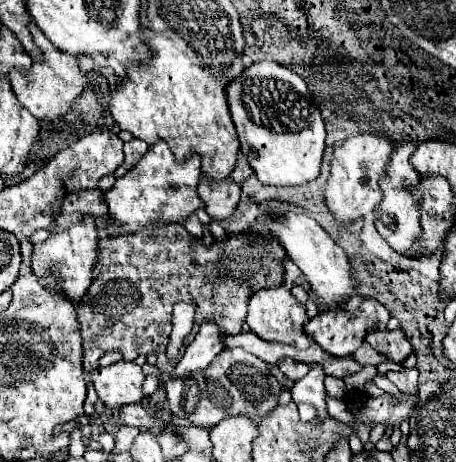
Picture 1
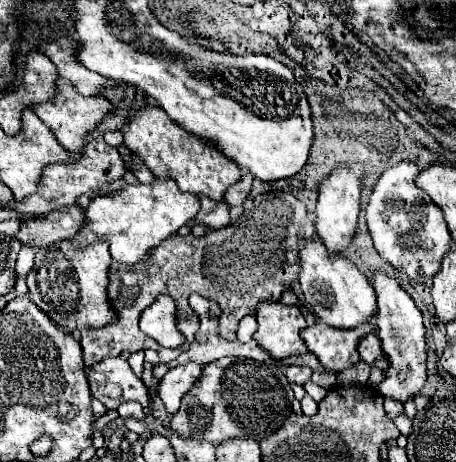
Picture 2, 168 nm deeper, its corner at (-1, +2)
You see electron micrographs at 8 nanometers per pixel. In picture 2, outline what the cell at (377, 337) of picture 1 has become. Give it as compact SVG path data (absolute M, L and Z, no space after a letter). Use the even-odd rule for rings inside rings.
M366 334L360 340L358 352L360 352L360 358L364 362L368 362L370 366L378 366L380 370L388 370L390 368L390 360L388 360L388 356L382 350L382 344L380 344L378 334Z

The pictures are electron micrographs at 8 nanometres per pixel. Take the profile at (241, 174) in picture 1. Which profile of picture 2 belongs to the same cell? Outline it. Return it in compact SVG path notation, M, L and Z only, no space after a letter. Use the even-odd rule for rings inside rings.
M242 176L240 182L232 184L224 196L224 200L230 204L230 208L236 208L236 206L242 206L246 196L250 194L250 188L252 188L252 176Z

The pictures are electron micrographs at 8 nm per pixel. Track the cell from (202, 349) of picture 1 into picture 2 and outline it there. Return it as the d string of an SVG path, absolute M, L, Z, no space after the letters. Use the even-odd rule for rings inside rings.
M188 362L184 366L176 366L176 368L170 368L164 378L160 380L160 386L158 386L158 394L160 398L164 400L164 406L170 414L178 412L180 408L180 400L182 396L188 392L188 388L194 384L194 380L200 376L202 372L202 364L198 362Z

